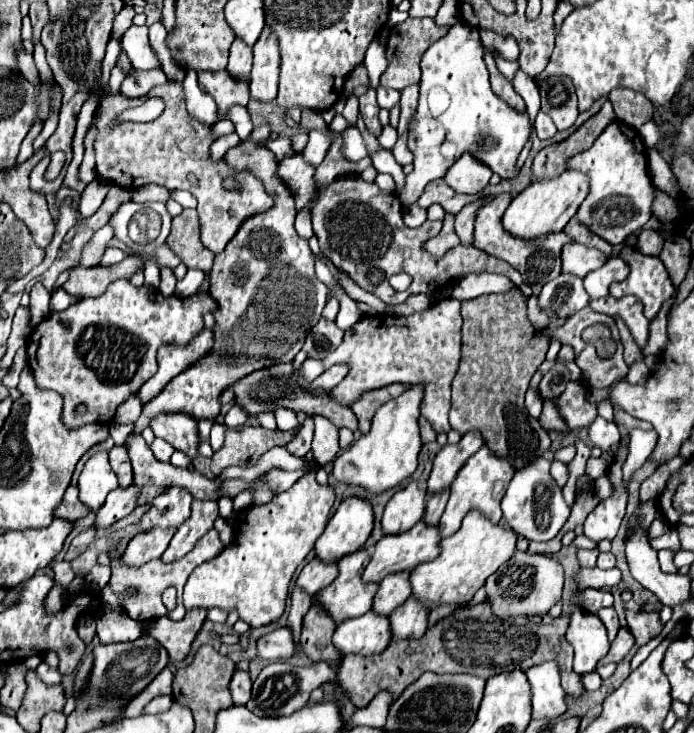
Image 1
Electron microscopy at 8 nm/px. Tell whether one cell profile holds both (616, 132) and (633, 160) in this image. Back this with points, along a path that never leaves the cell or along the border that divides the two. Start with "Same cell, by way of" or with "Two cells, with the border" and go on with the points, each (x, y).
Same cell, by way of (624, 148)

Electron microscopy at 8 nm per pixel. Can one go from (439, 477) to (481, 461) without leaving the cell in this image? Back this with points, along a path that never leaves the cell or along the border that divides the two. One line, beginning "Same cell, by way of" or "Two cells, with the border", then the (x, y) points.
Two cells, with the border (449, 489), (460, 468), (466, 463), (466, 460), (471, 458), (485, 445)

